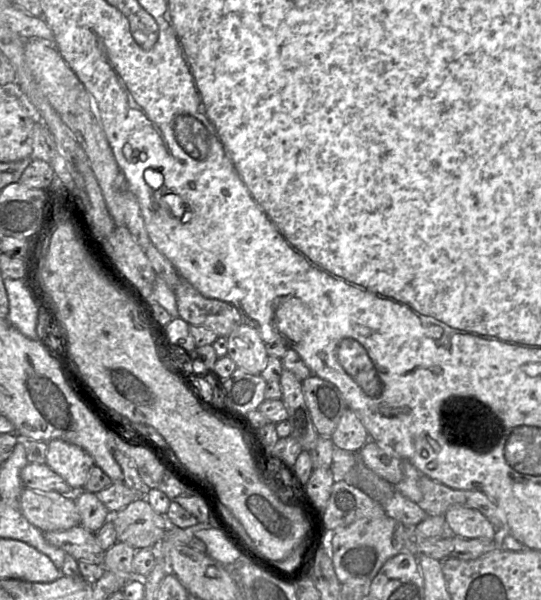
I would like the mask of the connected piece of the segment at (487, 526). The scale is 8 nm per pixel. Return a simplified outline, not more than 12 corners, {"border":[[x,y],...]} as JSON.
{"border":[[451,506],[447,531],[494,540],[496,528],[478,510]]}

